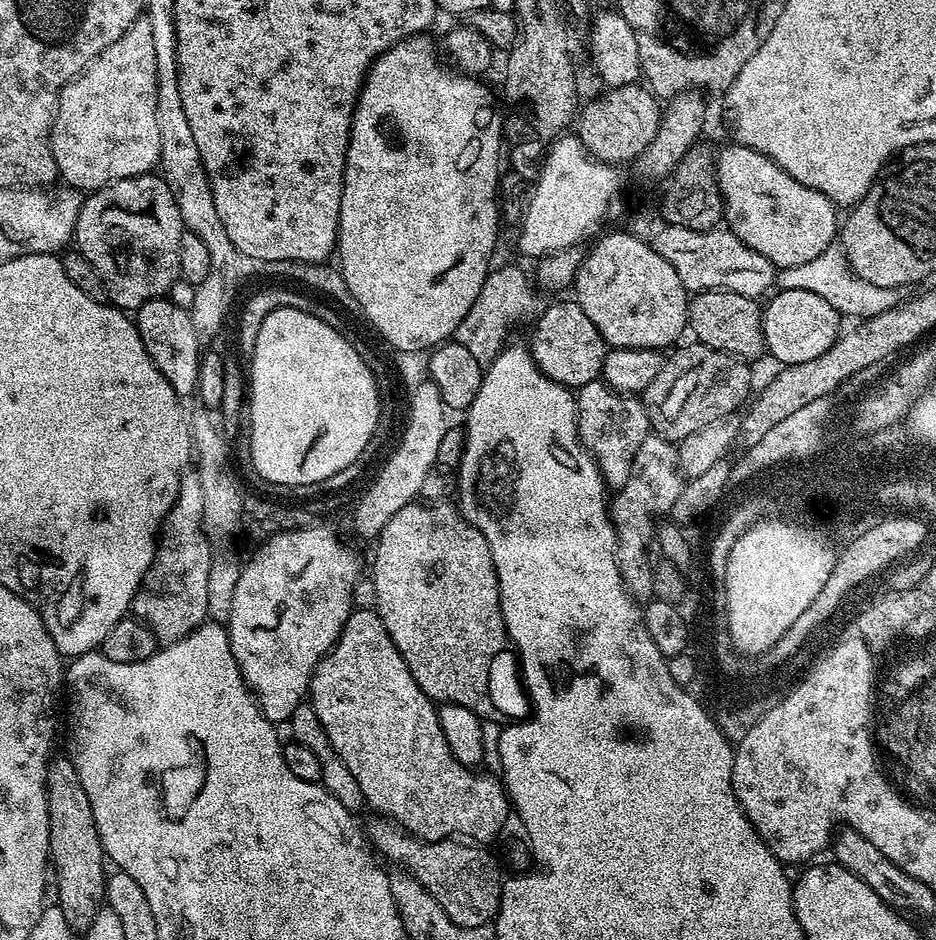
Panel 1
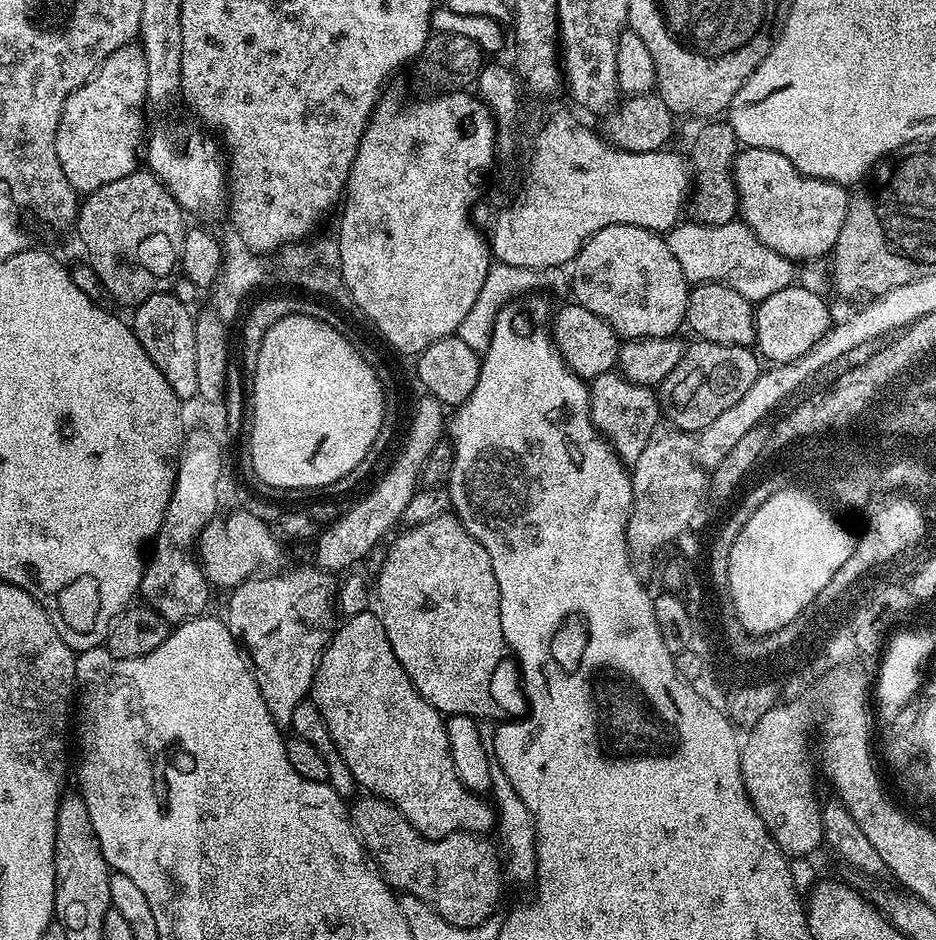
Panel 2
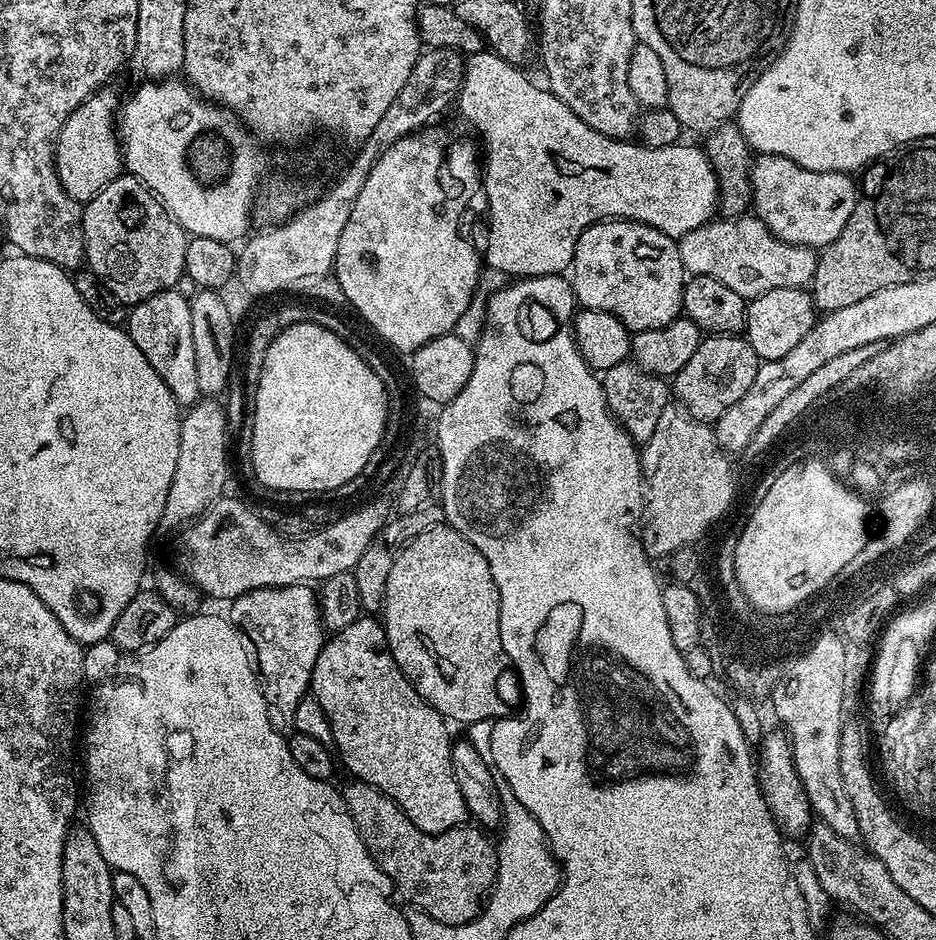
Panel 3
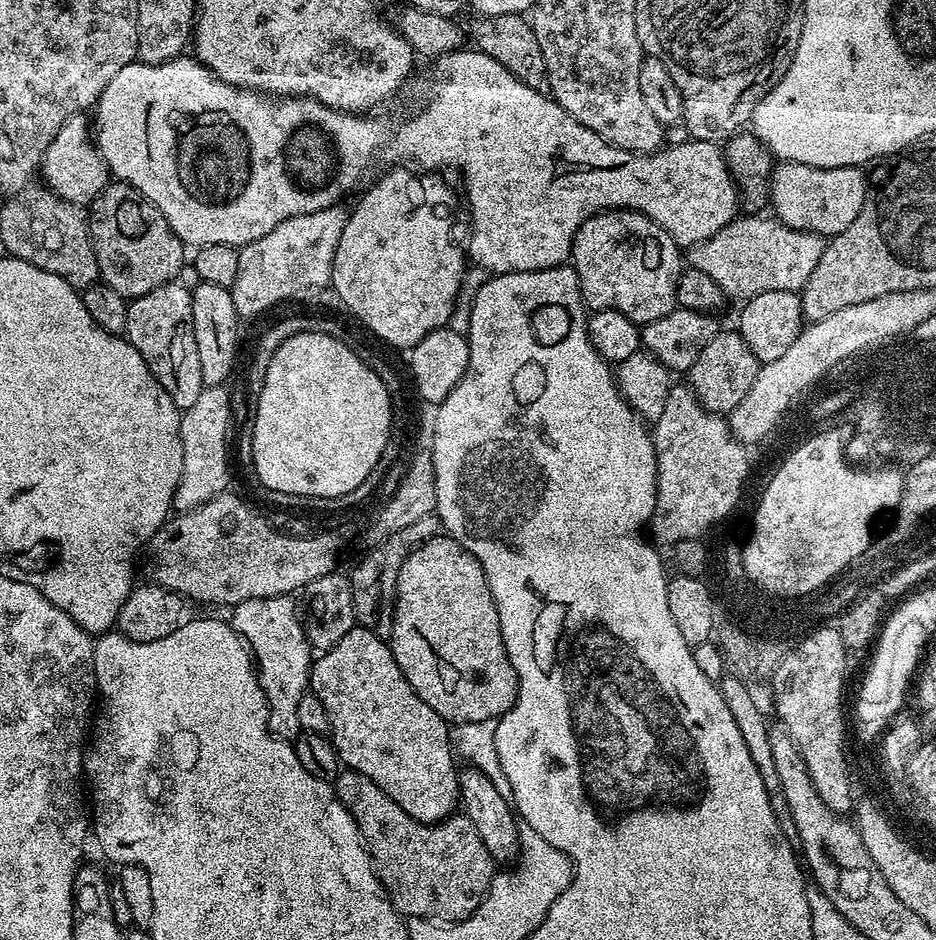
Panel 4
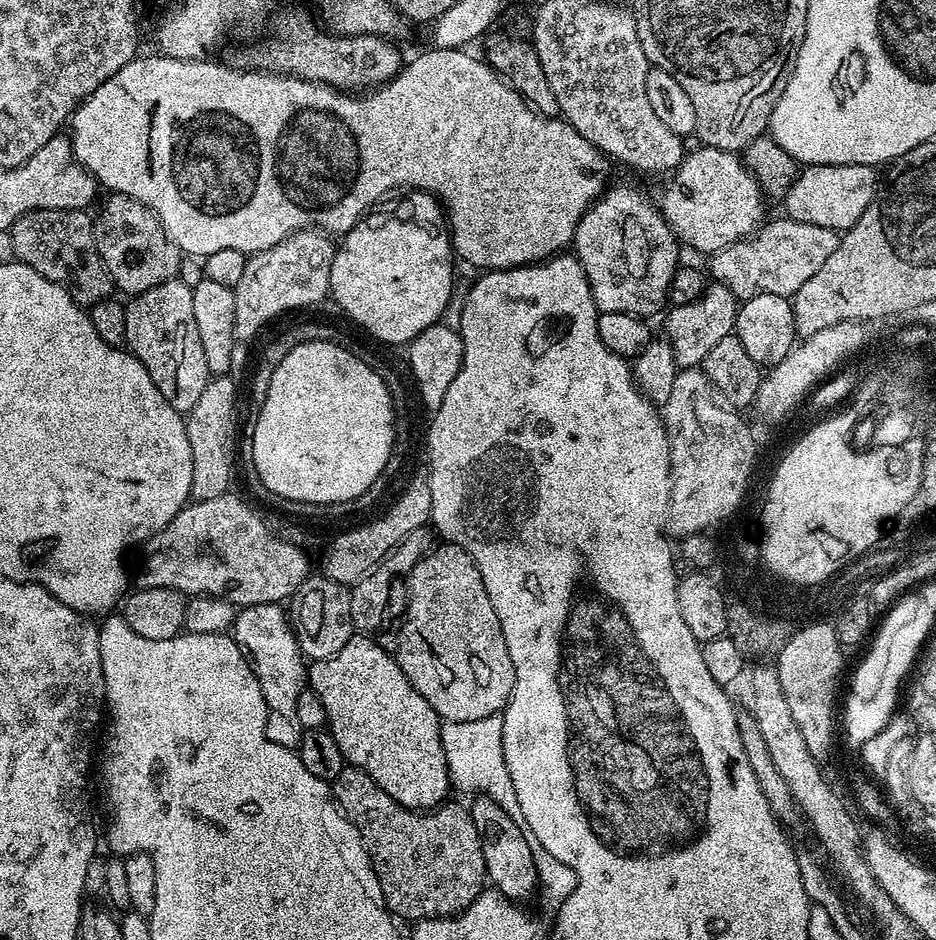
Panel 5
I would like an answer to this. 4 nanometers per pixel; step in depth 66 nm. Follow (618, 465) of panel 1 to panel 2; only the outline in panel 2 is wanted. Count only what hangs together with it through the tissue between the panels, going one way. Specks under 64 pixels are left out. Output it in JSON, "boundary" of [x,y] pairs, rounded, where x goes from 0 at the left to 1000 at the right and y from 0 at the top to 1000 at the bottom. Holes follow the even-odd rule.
{"boundary":[[[661,395],[639,398],[628,409],[628,427],[632,452],[654,474],[668,495],[678,494],[682,483],[690,479],[690,470],[700,462],[707,447],[705,422],[697,413],[673,406]]]}

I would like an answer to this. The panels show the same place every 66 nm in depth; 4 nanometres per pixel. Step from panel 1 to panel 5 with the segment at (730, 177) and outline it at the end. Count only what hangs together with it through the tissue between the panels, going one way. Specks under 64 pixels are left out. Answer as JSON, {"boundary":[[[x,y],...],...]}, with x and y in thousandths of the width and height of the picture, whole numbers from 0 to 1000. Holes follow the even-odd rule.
{"boundary":[[[864,174],[854,180],[840,210],[841,229],[853,236],[882,240],[894,249],[912,240],[936,210],[938,183],[931,174]]]}

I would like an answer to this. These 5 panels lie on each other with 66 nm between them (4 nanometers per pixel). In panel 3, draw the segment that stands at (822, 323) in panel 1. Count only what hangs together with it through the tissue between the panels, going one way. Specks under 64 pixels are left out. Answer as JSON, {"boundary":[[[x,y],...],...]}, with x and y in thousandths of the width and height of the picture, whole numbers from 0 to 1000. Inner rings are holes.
{"boundary":[[[859,306],[818,309],[818,313],[804,315],[798,320],[794,352],[801,368],[806,368],[806,377],[810,377],[813,384],[830,383],[844,377],[844,372],[848,372],[848,368],[853,368],[853,364],[865,355],[873,339],[874,329],[868,320],[866,310]]]}

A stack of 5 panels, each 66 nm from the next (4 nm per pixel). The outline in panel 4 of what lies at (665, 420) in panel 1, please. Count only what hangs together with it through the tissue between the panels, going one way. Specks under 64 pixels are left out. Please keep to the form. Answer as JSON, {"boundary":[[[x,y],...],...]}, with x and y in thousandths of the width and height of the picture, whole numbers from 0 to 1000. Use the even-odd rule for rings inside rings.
{"boundary":[[[770,351],[763,360],[759,360],[750,377],[746,377],[746,385],[741,385],[739,393],[733,397],[733,404],[740,419],[757,438],[777,440],[783,438],[793,423],[797,423],[801,411],[806,411],[812,389],[812,384],[806,381],[801,368],[797,368],[790,352]]]}

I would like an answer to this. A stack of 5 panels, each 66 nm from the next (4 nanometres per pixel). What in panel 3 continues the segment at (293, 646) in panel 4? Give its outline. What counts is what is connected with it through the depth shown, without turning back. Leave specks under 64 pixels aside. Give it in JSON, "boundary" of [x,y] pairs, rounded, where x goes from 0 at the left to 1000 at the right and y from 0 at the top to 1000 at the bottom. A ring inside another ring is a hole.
{"boundary":[[[328,621],[277,626],[253,634],[247,639],[245,647],[248,648],[241,651],[243,659],[247,660],[251,668],[256,669],[257,677],[271,690],[271,710],[292,759],[310,760],[318,747],[330,739],[333,731],[335,704],[346,689],[348,680],[340,634],[333,628]]]}

